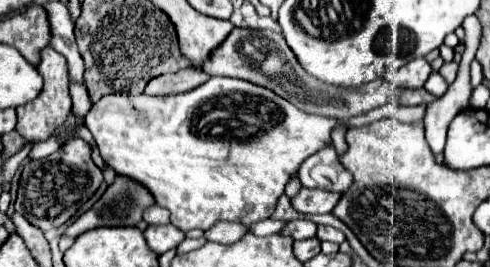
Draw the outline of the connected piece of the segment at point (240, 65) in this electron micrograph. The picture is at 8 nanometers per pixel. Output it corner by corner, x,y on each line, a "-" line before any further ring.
234,27
232,33
224,39
224,43
220,47
216,47
214,53
210,53
208,61
204,61
202,71
206,71
208,75
222,75
222,77
236,77
236,79
250,81
254,85
274,91
276,95
284,97
286,101
294,103
298,109
302,109
306,113
338,117
338,119
362,115
370,109
376,109
376,107
396,101
396,99
400,105
426,105
436,99
426,89
398,89
398,93
396,93
396,87
392,83
388,83
386,79
376,79
376,81
370,81
368,85
344,87
344,89
318,81
316,77
308,75
302,69
302,65
296,61
296,55
292,53
292,49
286,45
282,33
272,31
272,29

